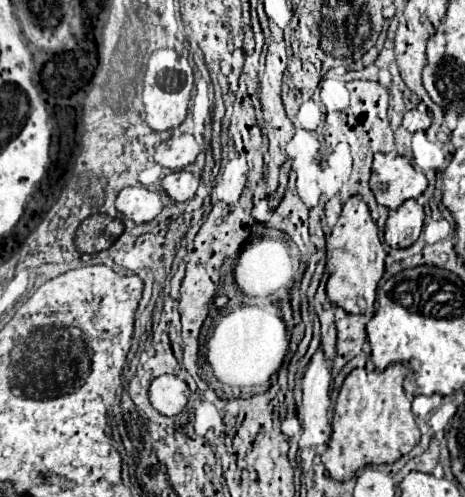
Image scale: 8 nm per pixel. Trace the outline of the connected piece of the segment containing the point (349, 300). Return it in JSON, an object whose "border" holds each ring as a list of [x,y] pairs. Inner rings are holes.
{"border":[[[356,194],[344,204],[336,226],[332,228],[330,244],[332,244],[332,254],[328,260],[330,278],[326,284],[326,294],[330,302],[344,308],[348,314],[372,312],[376,300],[376,286],[384,274],[386,252],[378,236],[378,226],[372,220],[370,208],[366,206],[362,196]]]}

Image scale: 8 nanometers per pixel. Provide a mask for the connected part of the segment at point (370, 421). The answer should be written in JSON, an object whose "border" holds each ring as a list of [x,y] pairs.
{"border":[[[392,364],[382,372],[356,368],[346,376],[334,406],[330,444],[322,456],[322,464],[334,480],[350,480],[368,464],[394,464],[420,442],[420,430],[402,388],[406,374],[406,364]]]}

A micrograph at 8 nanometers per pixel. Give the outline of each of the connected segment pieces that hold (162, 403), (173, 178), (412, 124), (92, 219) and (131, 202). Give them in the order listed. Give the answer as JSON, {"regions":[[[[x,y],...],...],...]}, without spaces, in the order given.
{"regions":[[[[158,376],[150,384],[150,402],[164,416],[176,416],[186,408],[188,384],[176,376]]],[[[188,170],[172,172],[162,180],[162,188],[176,202],[186,202],[186,200],[194,198],[198,186],[200,186],[200,180]]],[[[416,108],[416,110],[406,112],[404,122],[402,122],[402,126],[404,126],[410,134],[414,134],[414,132],[418,132],[418,130],[428,130],[428,128],[430,128],[430,124],[432,124],[432,120],[430,120],[428,112],[418,110],[418,108]]],[[[92,214],[78,226],[74,244],[78,252],[98,254],[110,248],[120,238],[122,232],[124,224],[120,218],[110,218],[106,214]]],[[[124,188],[116,198],[116,210],[136,224],[144,224],[160,214],[162,200],[158,192],[150,192],[146,188]]]]}

